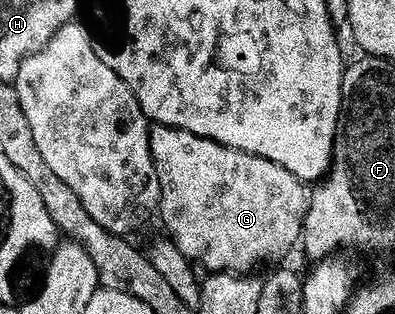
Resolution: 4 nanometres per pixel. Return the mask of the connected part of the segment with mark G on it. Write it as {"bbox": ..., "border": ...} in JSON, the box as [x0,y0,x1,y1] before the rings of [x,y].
{"bbox":[149,127,307,274],"border":[[[154,127],[149,133],[149,145],[161,183],[159,220],[169,231],[166,232],[168,239],[179,246],[194,265],[202,264],[209,274],[249,274],[260,264],[277,260],[293,247],[298,247],[305,227],[307,188],[299,178],[295,178],[295,174],[291,174],[291,170],[275,162],[267,162],[267,158],[228,148],[178,128]]]}

